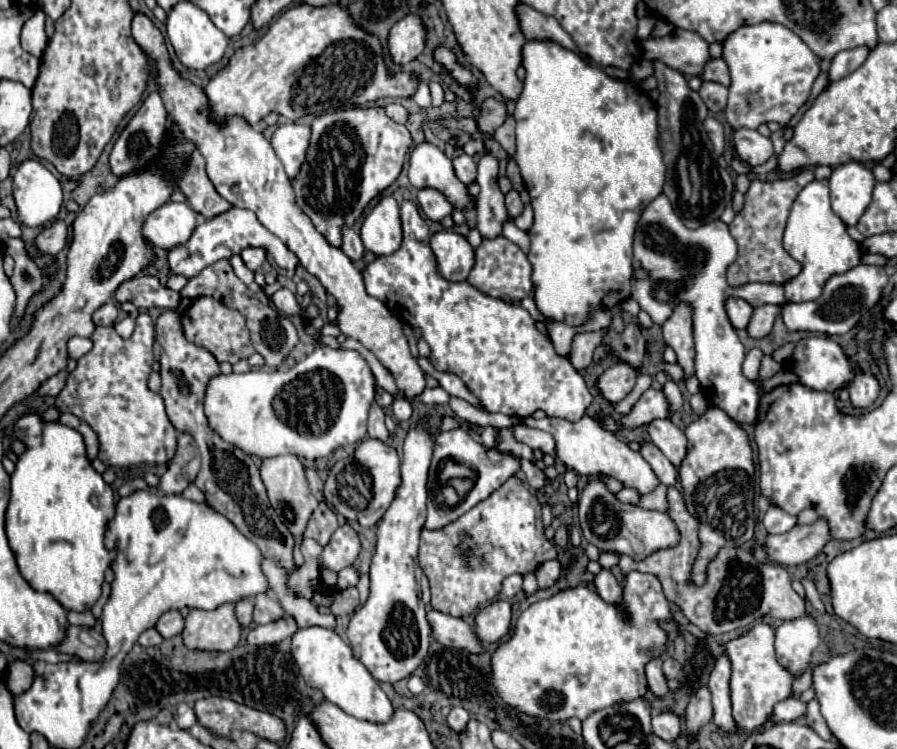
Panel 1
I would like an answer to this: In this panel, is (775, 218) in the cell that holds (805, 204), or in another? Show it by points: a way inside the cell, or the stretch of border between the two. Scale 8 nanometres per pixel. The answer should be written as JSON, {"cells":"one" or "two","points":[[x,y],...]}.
{"cells":"two","points":[[801,267],[799,262],[787,254],[787,251],[783,248],[782,239],[793,202],[797,199],[799,192],[814,179]]}

